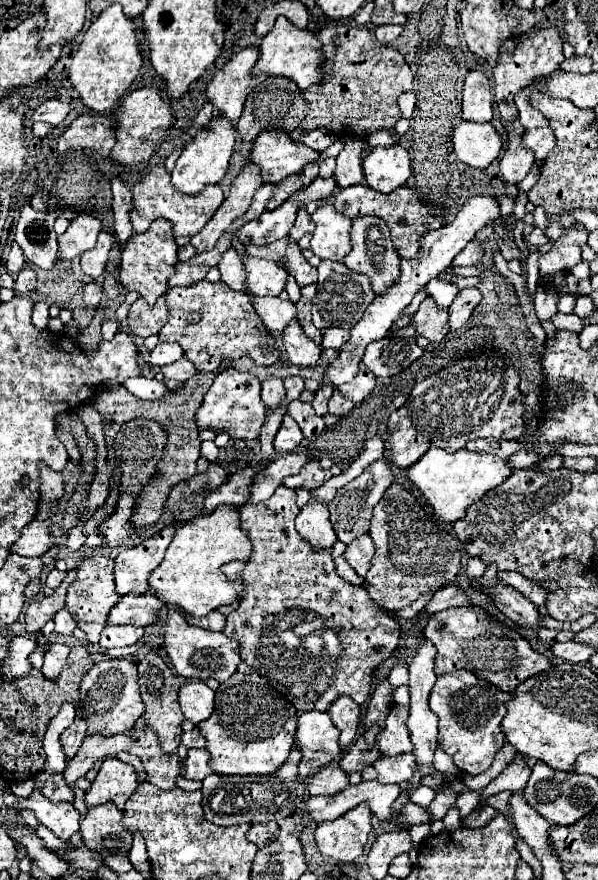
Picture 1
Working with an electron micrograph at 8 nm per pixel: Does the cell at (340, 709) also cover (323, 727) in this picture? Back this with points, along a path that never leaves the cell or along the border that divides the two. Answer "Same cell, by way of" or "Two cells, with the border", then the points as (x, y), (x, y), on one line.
Two cells, with the border (327, 712), (330, 714), (332, 723), (334, 723), (334, 725), (340, 730), (340, 745), (345, 750)

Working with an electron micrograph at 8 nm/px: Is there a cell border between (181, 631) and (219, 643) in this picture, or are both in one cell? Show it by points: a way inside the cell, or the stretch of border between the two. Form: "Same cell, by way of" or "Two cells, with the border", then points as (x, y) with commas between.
Same cell, by way of (200, 636)

